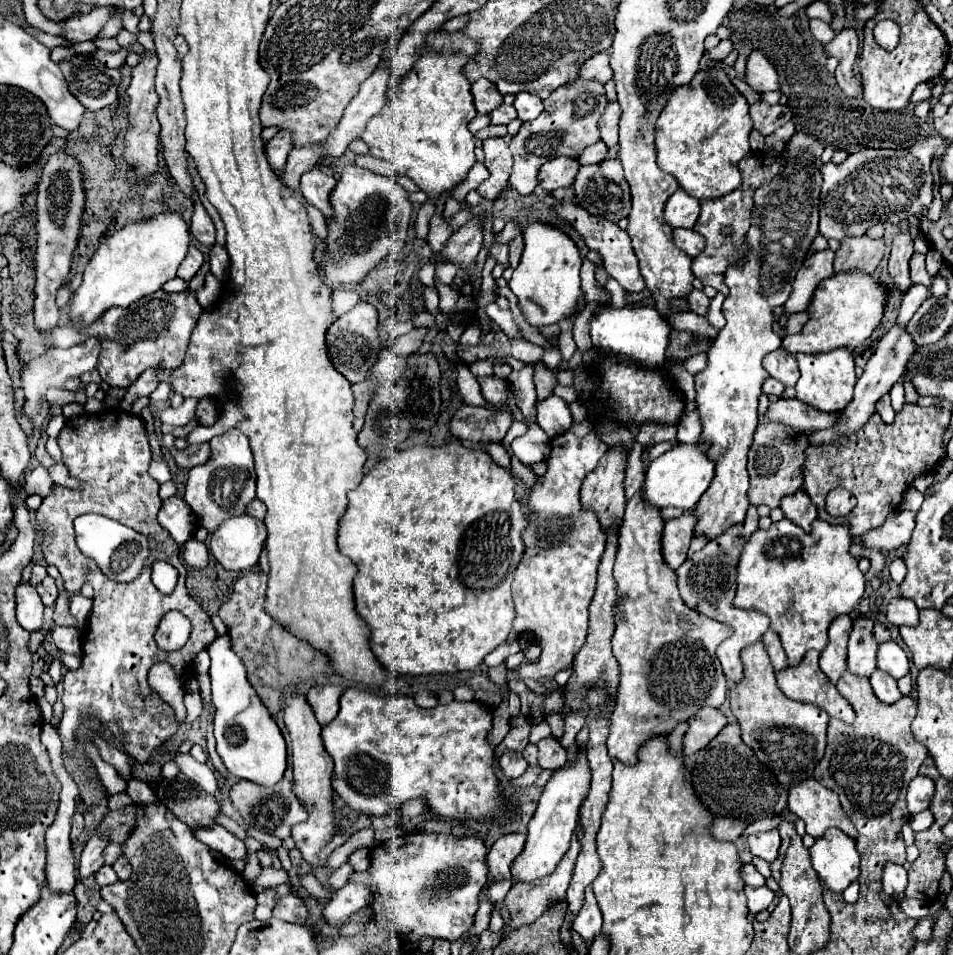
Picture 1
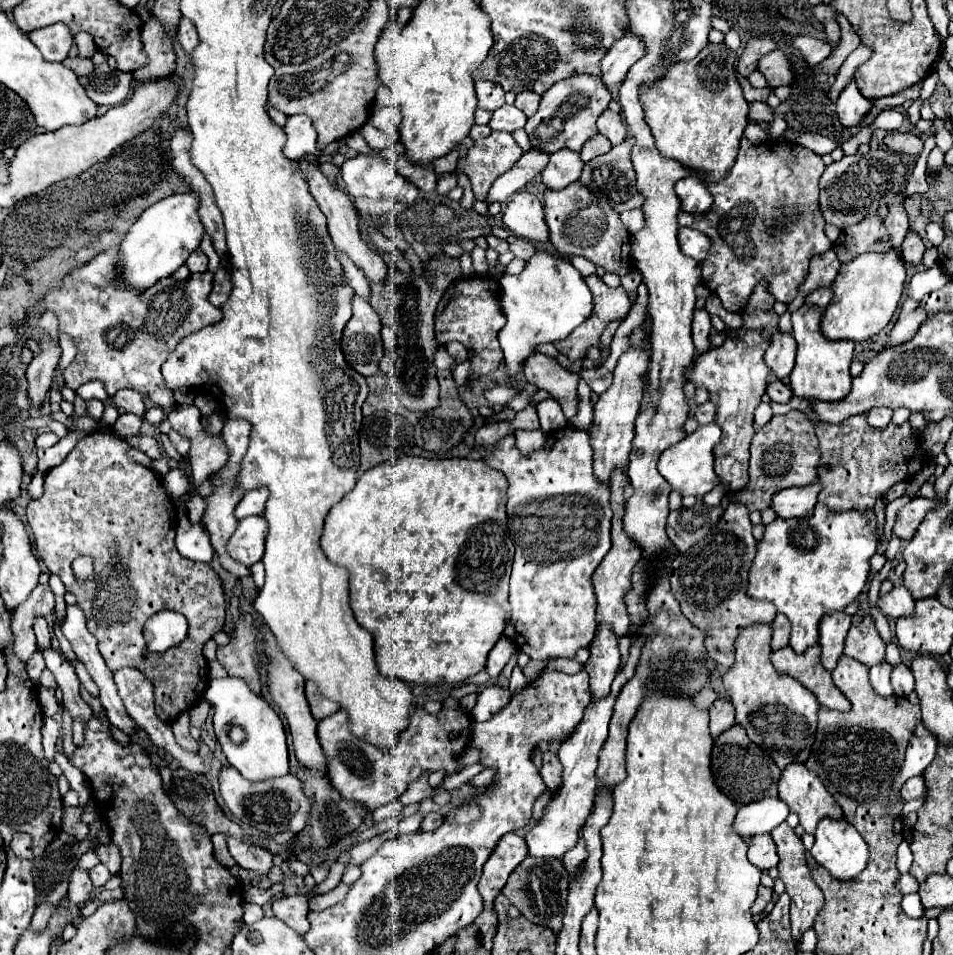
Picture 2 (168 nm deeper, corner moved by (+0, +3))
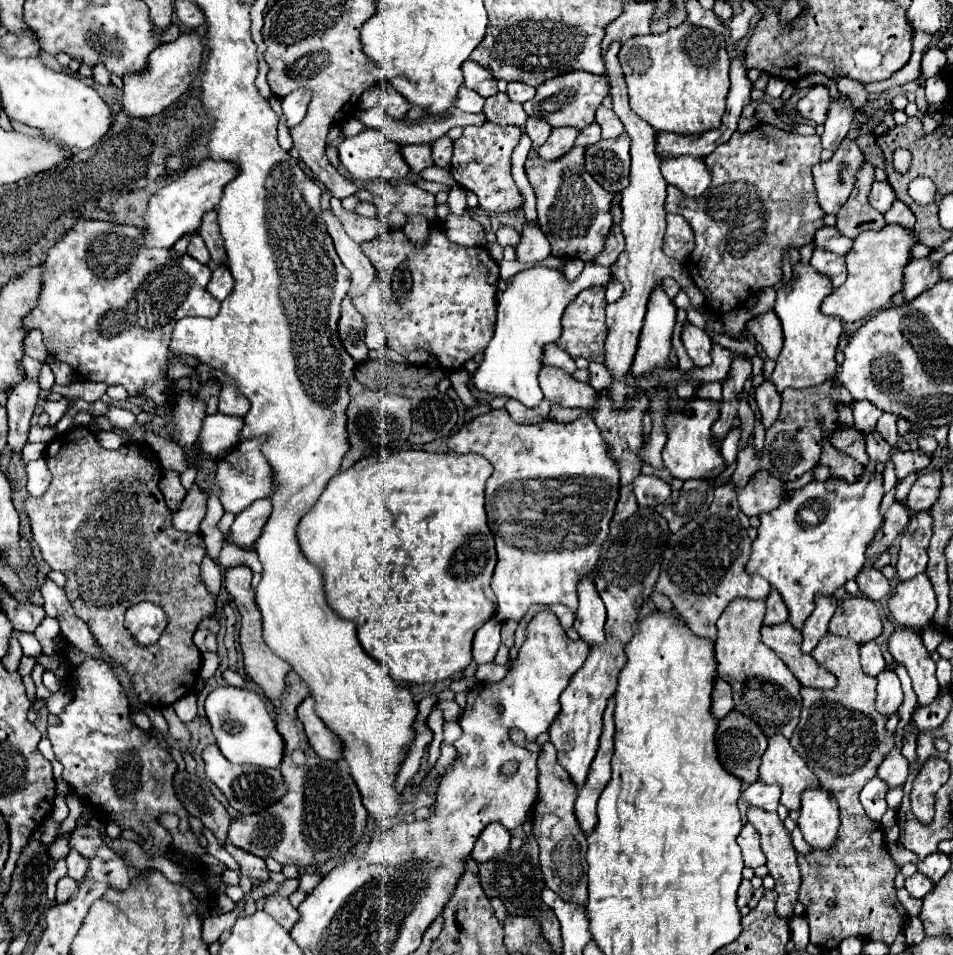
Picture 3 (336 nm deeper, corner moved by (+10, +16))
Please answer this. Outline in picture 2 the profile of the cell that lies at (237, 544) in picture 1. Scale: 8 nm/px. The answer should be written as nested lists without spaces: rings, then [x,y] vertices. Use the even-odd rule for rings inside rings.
[[[244,517],[226,545],[228,555],[246,567],[258,563],[264,555],[266,529],[268,525],[264,517]]]

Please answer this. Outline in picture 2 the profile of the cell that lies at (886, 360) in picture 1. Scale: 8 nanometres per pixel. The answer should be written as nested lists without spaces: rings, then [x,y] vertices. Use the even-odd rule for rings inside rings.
[[[906,299],[902,309],[900,309],[898,321],[896,321],[896,325],[894,325],[892,333],[890,333],[888,347],[896,347],[896,345],[902,345],[902,343],[910,341],[916,335],[916,331],[920,329],[924,319],[926,319],[926,313],[922,313],[920,303]]]

